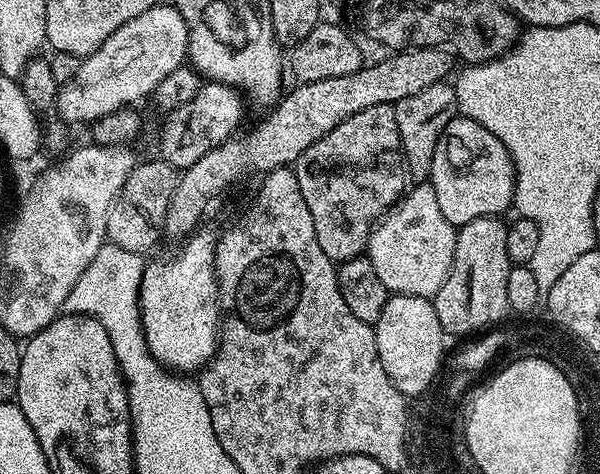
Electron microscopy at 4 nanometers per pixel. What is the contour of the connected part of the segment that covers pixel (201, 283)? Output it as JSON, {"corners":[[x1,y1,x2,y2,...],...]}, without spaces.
{"corners":[[196,229,176,254,156,262,148,261,143,267,139,289,139,311,149,352,153,352,162,366,183,376,190,375,190,370,202,370,214,358,219,344,221,303,215,279,217,234,203,229]]}

